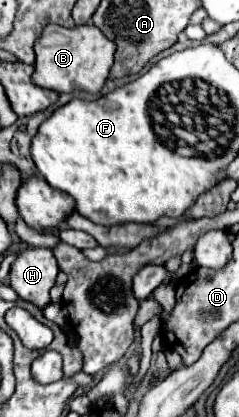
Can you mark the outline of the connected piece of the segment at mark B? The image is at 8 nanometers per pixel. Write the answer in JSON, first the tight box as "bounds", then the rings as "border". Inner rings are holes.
{"bounds":[32,23,116,93],"border":[[[50,23],[36,39],[34,51],[36,51],[36,63],[32,79],[38,87],[52,89],[58,93],[70,93],[74,89],[98,93],[108,79],[116,45],[92,23],[76,25],[72,29]]]}

